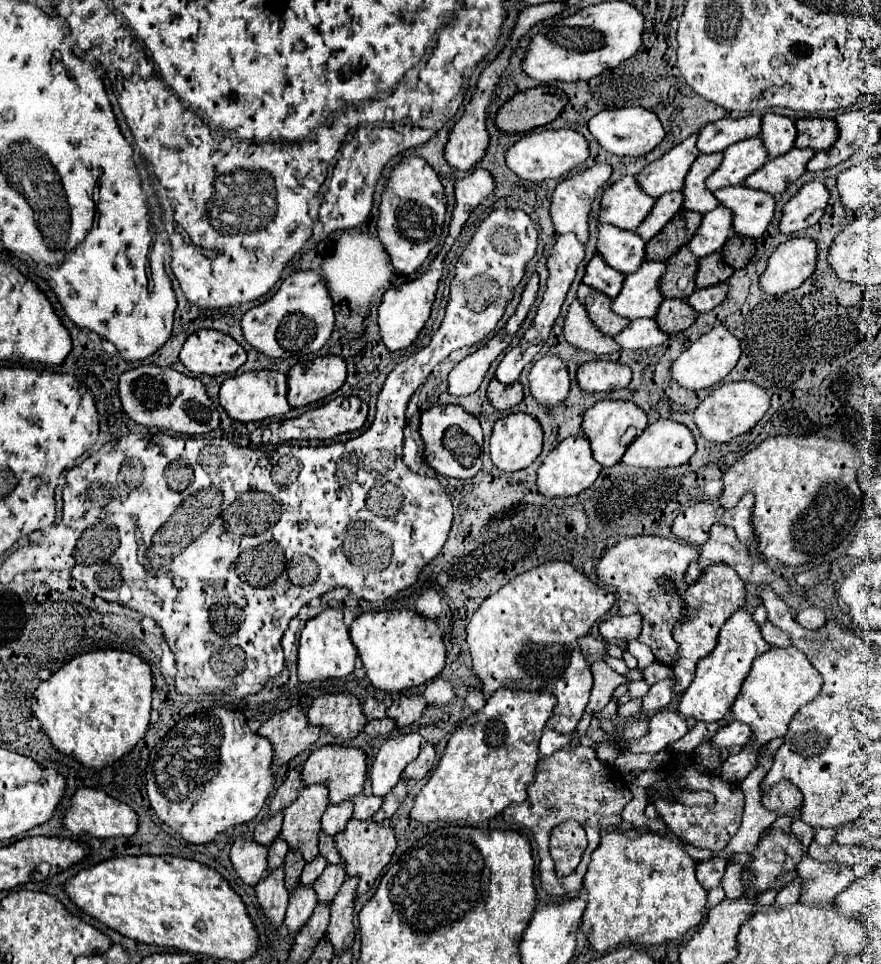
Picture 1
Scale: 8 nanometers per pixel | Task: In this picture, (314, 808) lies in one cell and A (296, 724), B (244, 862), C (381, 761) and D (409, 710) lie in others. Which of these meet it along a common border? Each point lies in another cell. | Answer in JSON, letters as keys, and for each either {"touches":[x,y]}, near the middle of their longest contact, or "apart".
{"A":"apart","B":"apart","C":"apart","D":"apart"}

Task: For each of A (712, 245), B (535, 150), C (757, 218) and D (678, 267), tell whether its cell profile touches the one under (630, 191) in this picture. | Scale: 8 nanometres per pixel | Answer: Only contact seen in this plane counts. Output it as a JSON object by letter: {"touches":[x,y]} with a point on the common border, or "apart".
{"A":"apart","B":"apart","C":"apart","D":"apart"}

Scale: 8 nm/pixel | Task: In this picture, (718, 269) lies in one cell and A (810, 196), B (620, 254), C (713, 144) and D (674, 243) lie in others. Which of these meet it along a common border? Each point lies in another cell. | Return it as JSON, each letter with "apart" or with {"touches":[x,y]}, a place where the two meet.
{"A":"apart","B":"apart","C":"apart","D":"apart"}

